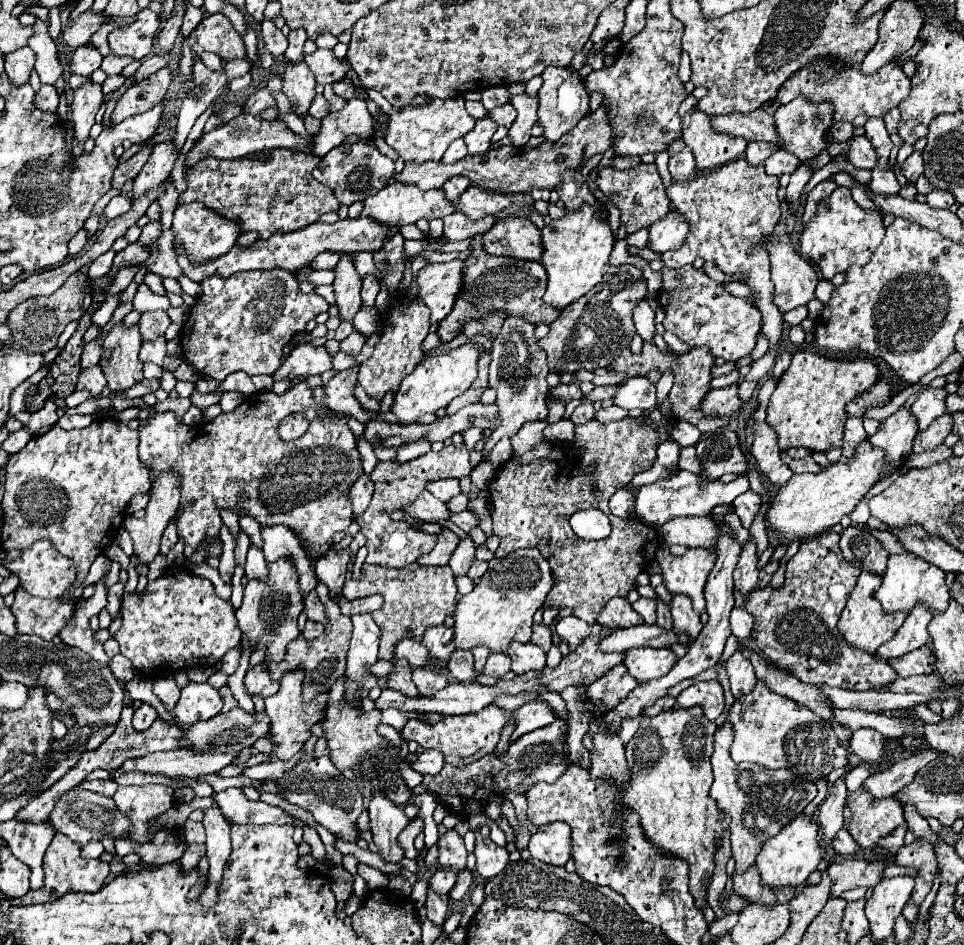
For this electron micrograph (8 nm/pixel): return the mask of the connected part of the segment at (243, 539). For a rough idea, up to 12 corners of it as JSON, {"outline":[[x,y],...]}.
{"outline":[[240,530],[236,544],[236,560],[244,566],[250,538]]}

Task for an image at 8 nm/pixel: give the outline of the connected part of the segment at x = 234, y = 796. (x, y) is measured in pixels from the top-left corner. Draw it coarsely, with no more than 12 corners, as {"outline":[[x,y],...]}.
{"outline":[[240,788],[214,794],[232,824],[306,822],[278,806],[250,802]]}

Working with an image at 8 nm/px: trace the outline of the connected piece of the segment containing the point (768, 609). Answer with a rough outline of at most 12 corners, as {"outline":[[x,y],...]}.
{"outline":[[834,530],[756,588],[750,638],[802,682],[880,690],[884,658],[836,628],[862,572]]}

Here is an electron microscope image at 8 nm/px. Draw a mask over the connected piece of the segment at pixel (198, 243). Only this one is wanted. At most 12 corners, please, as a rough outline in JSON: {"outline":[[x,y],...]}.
{"outline":[[200,202],[180,204],[172,230],[190,262],[226,254],[240,224]]}

